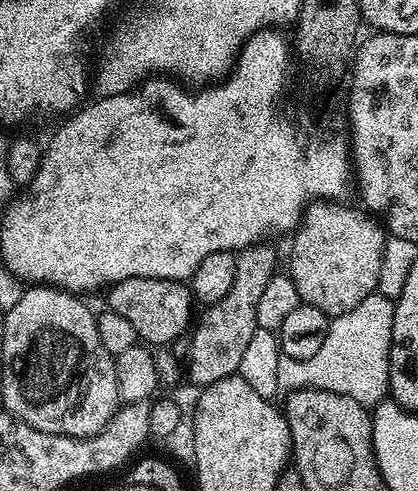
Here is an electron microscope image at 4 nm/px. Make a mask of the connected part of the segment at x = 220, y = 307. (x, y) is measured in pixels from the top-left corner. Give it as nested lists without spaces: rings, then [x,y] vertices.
[[[256,243],[237,253],[237,279],[233,279],[233,287],[229,287],[225,299],[217,299],[217,303],[206,306],[202,310],[203,318],[198,318],[191,338],[191,352],[185,369],[191,372],[191,381],[198,387],[206,387],[217,383],[217,379],[234,377],[241,367],[241,359],[248,350],[250,340],[256,329],[257,303],[261,294],[269,284],[269,279],[277,272],[275,253],[270,244]]]

